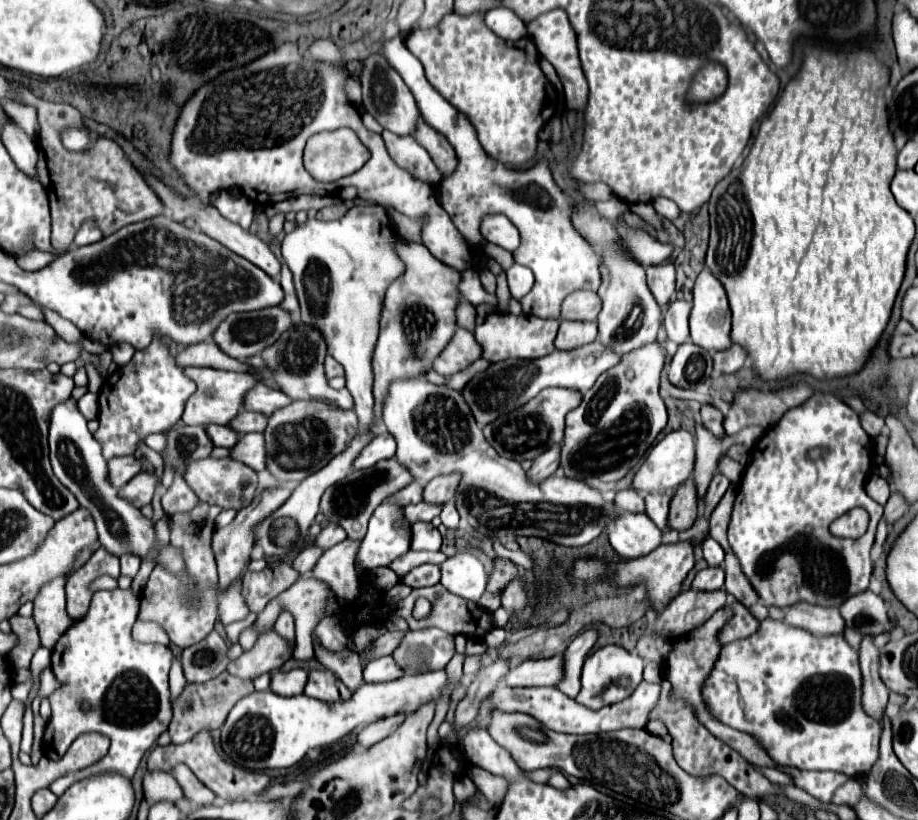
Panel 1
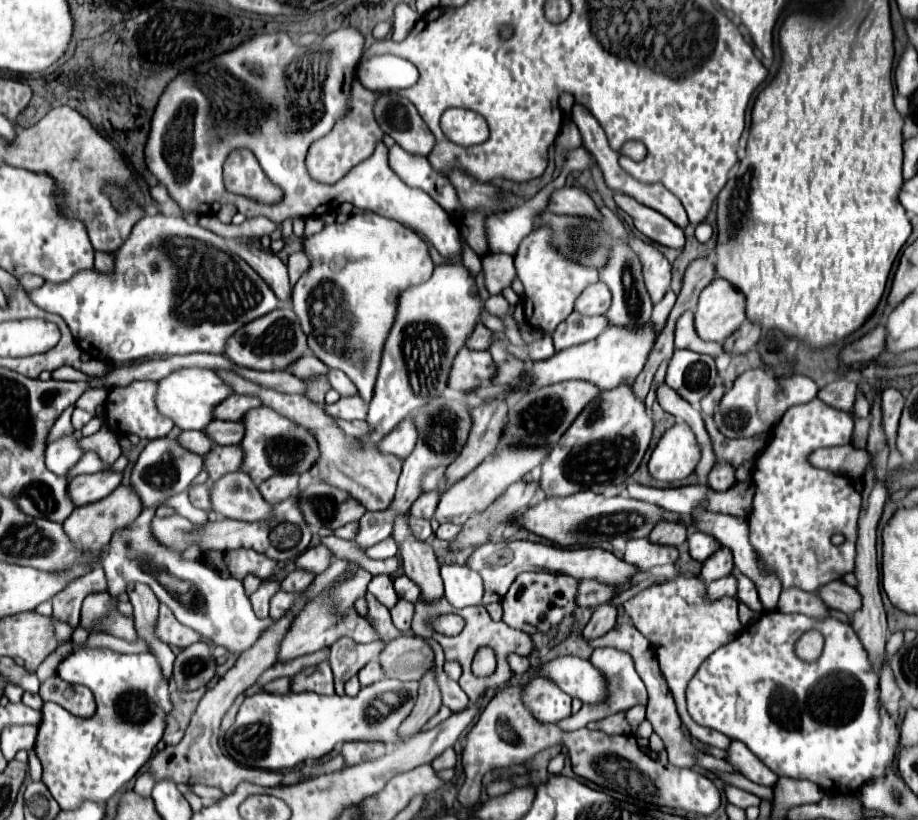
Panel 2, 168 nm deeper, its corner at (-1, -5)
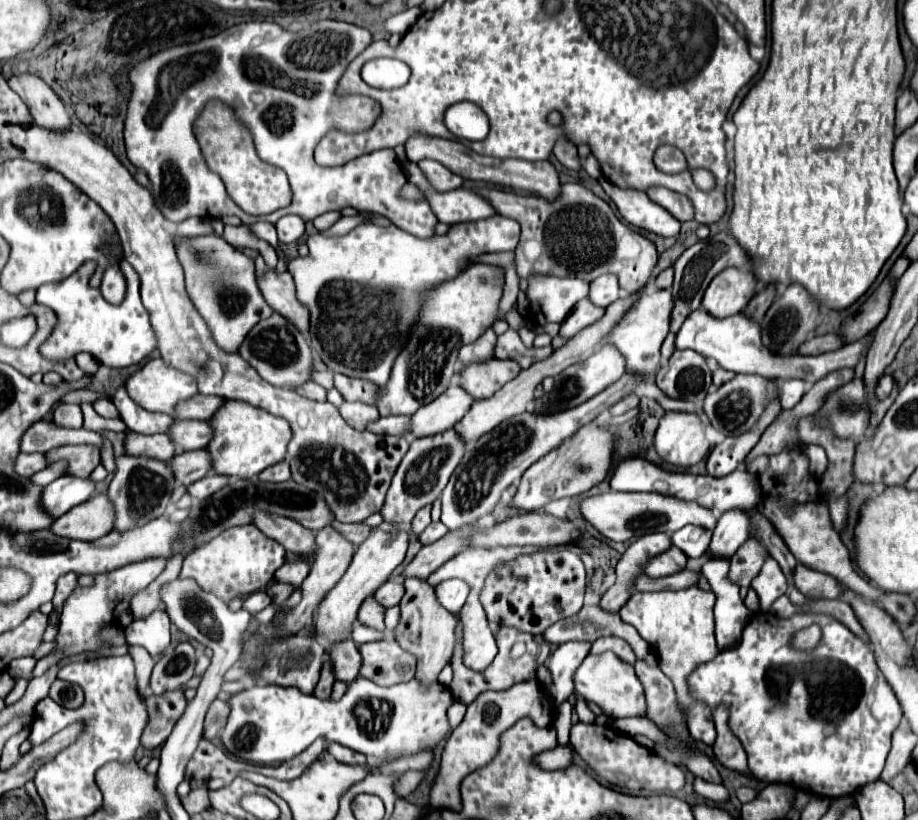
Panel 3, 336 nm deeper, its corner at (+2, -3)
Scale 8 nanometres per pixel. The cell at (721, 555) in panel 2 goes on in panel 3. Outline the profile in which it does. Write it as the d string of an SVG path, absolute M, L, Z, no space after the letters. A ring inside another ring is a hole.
M727 511L719 517L717 527L711 537L711 545L707 549L707 557L711 559L731 559L733 553L749 539L747 533L747 513L743 511Z

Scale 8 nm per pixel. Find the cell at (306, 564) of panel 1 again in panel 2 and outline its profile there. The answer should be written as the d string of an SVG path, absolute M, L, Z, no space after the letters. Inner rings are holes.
M294 569L292 573L288 573L288 577L280 583L280 589L286 591L286 593L298 593L298 591L304 591L306 585L310 585L314 579L312 573L308 571L300 571L300 569Z

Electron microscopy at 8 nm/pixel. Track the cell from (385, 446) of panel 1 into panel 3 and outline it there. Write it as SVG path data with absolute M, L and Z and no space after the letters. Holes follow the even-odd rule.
M451 385L445 395L439 395L433 403L421 407L413 417L407 427L407 435L413 439L427 437L441 433L445 429L451 429L463 415L469 411L473 403L471 395L465 395L461 387Z

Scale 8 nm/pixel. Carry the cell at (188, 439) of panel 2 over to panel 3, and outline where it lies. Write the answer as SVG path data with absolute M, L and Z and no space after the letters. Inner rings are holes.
M129 433L125 439L125 451L127 455L149 455L155 459L173 459L175 445L169 435L137 435Z

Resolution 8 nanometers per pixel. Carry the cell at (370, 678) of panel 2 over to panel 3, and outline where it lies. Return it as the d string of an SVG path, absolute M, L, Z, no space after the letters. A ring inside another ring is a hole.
M349 639L349 643L335 643L333 647L333 667L337 667L339 681L355 681L361 669L361 653L357 645Z

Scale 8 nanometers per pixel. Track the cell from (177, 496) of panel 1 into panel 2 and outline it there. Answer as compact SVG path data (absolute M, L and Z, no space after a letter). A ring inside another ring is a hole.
M206 483L192 487L188 493L190 493L190 501L192 501L194 507L204 509L204 511L210 511L212 509L212 503L210 503L210 487Z

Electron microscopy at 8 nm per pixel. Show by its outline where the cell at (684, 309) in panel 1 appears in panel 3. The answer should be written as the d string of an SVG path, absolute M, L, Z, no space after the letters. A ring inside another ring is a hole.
M697 309L687 315L687 319L683 321L683 325L677 333L677 339L675 339L677 349L693 349L705 357L713 357L723 369L733 371L733 373L757 373L767 379L789 379L791 377L791 379L803 379L807 383L817 383L825 375L845 369L845 367L855 369L859 365L861 357L867 355L871 343L873 343L873 333L865 335L859 341L845 345L841 351L821 353L815 357L795 355L793 359L777 359L777 355L769 355L769 349L765 349L762 344L759 323L751 321L743 313L731 315L729 319L713 319L713 317L705 315L703 309Z

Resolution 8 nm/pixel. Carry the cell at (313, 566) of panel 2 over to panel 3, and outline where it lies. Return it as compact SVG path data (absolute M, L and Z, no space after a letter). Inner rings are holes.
M295 559L291 563L285 563L283 567L279 567L279 571L275 573L275 581L281 583L293 583L295 587L299 587L303 583L303 579L309 575L309 561L305 559Z

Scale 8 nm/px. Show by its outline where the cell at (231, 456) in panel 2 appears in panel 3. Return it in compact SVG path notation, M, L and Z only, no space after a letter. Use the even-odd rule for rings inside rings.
M197 449L197 451L185 451L185 453L177 453L169 465L177 471L177 479L183 485L191 485L199 479L203 479L205 475L213 473L213 461L207 449Z

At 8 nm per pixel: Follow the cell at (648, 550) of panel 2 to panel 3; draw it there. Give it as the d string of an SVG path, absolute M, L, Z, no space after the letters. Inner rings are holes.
M671 547L655 557L649 557L641 565L641 569L649 577L665 577L665 575L673 575L677 571L683 571L685 563L687 563L687 555L681 549Z

